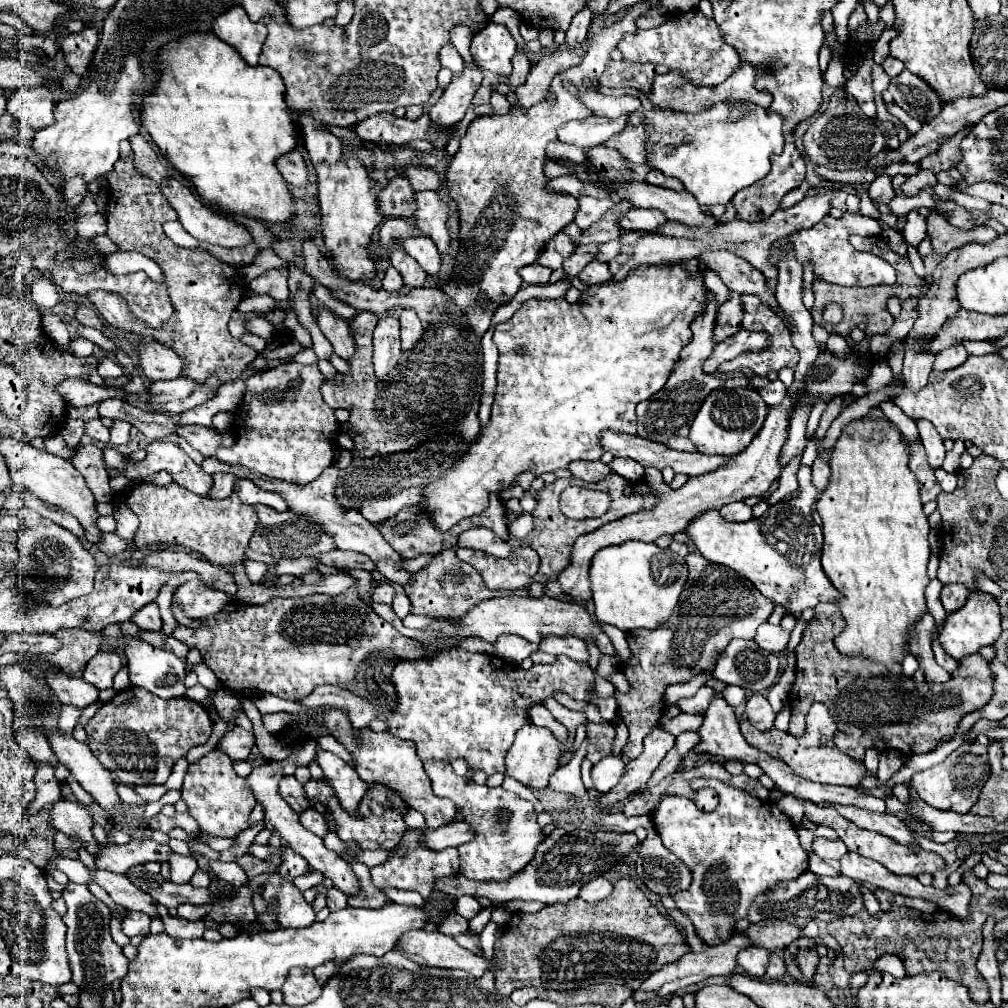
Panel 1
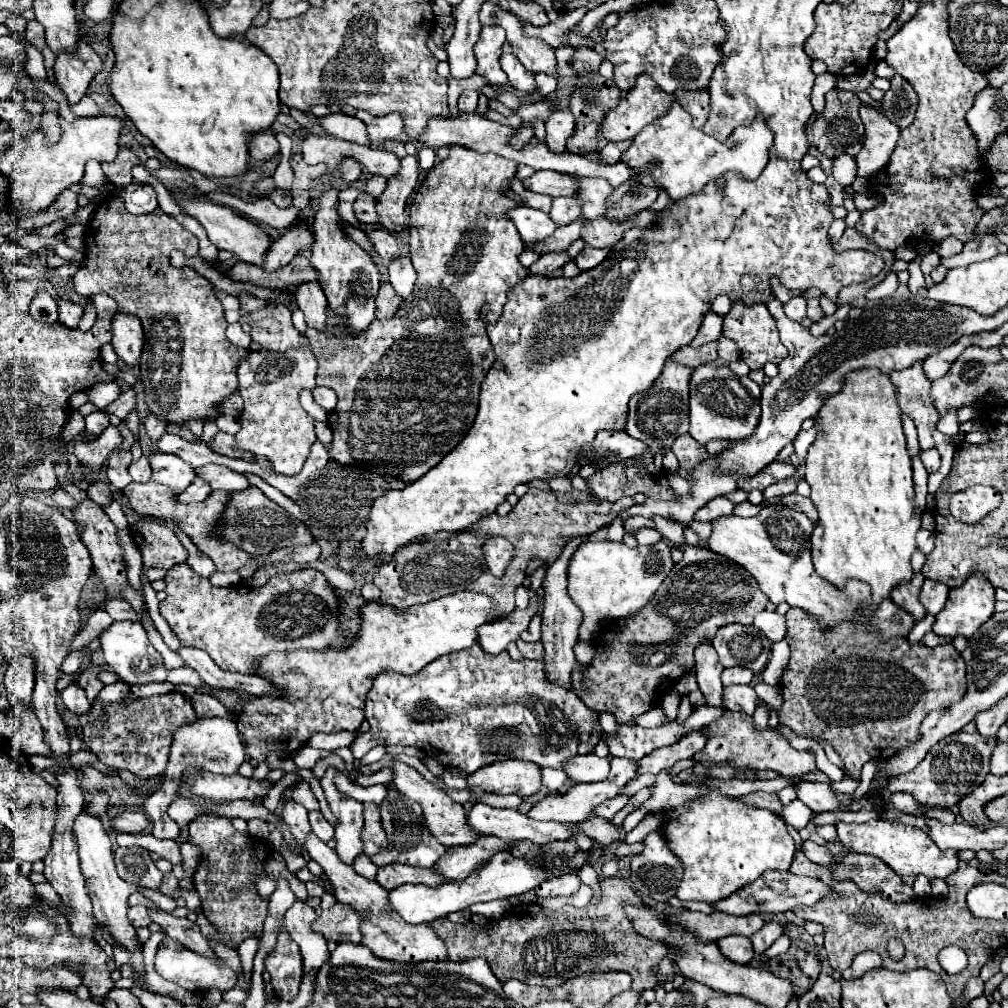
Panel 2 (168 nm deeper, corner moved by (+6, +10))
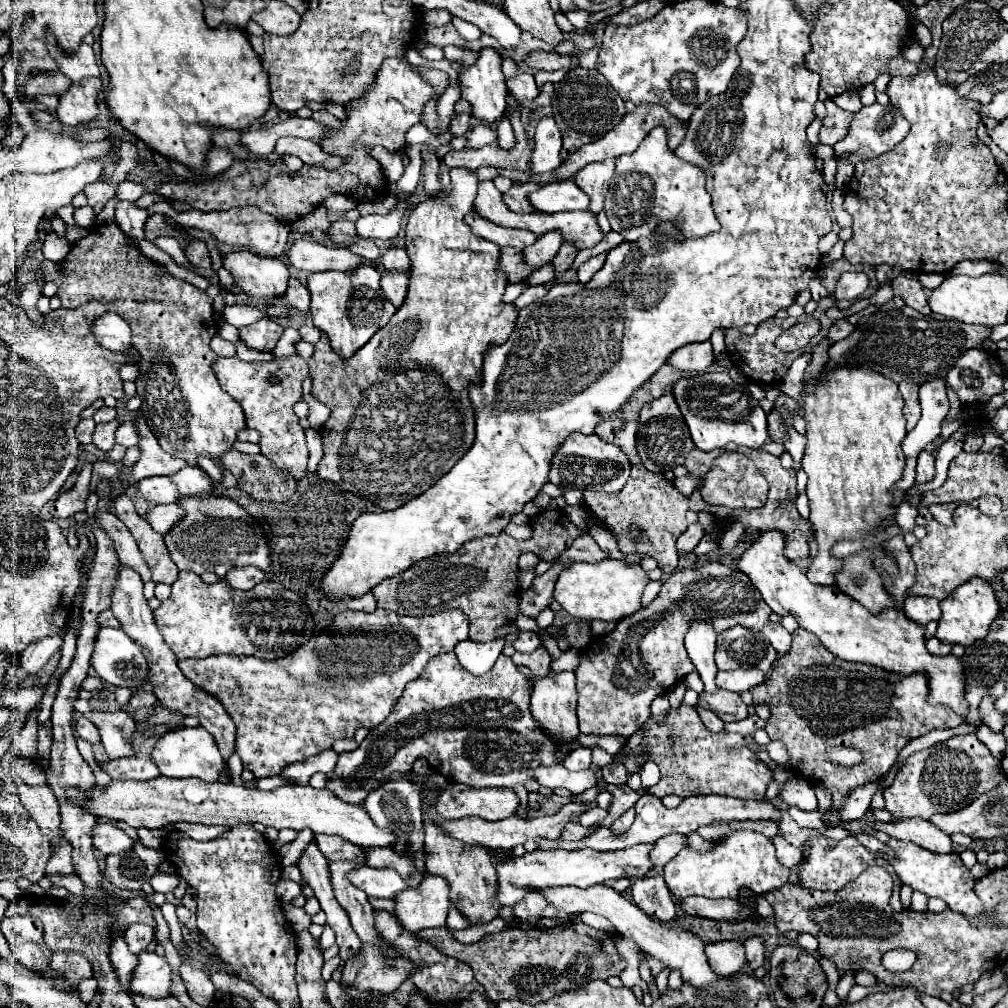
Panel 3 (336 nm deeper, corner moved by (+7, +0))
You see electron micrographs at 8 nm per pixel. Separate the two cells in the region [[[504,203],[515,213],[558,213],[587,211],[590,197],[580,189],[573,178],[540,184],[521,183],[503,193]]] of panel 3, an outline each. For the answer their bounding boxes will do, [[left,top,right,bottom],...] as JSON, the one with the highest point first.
[[529,178,590,213],[503,181,542,213]]

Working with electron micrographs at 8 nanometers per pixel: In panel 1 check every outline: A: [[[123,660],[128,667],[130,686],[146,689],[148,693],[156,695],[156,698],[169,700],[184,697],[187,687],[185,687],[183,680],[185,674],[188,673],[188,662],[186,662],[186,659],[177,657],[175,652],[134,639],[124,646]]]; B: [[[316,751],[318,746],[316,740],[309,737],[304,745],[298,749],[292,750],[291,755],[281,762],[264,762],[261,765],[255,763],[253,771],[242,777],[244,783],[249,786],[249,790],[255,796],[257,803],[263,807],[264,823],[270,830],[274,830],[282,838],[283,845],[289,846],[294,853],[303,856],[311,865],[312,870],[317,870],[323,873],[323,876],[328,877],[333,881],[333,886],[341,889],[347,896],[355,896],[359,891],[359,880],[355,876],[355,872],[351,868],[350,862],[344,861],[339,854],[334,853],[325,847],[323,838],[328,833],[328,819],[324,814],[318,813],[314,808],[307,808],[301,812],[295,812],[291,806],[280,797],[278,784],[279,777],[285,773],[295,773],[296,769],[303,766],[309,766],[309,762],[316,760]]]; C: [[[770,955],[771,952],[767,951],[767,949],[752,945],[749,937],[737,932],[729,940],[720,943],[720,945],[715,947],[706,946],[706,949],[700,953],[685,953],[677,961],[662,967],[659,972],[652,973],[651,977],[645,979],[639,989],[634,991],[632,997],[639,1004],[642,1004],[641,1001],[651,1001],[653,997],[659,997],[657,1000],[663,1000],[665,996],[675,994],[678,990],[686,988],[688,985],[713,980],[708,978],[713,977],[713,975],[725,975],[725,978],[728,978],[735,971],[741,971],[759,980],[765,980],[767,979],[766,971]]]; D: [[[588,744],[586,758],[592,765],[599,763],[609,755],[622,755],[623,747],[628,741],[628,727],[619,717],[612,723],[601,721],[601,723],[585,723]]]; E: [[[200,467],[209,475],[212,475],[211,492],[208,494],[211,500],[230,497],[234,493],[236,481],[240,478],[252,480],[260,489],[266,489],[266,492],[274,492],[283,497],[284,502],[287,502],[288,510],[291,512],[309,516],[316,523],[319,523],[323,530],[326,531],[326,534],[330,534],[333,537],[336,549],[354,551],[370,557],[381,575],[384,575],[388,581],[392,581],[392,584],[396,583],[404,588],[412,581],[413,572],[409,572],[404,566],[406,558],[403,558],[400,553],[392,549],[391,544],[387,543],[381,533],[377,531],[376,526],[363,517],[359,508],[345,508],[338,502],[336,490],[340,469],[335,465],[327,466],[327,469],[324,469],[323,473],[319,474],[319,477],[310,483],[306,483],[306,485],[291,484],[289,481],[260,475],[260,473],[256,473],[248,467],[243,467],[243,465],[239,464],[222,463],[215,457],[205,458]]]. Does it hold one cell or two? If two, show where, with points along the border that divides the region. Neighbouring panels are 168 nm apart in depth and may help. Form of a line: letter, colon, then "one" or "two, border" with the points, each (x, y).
A: one
B: two, border (298, 812), (298, 820), (307, 829), (322, 838)
C: two, border (752, 945), (743, 948), (736, 955), (736, 962), (740, 970)
D: two, border (613, 722), (616, 735), (612, 754)
E: two, border (212, 475), (215, 472), (226, 471), (236, 473), (240, 477)

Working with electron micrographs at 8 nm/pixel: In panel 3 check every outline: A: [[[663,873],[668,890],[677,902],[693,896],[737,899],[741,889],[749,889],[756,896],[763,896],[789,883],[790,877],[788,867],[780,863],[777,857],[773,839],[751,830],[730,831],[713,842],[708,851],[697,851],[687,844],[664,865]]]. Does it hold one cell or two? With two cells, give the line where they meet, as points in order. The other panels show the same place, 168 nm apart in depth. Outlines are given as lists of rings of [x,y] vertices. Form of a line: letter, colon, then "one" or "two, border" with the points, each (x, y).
A: one

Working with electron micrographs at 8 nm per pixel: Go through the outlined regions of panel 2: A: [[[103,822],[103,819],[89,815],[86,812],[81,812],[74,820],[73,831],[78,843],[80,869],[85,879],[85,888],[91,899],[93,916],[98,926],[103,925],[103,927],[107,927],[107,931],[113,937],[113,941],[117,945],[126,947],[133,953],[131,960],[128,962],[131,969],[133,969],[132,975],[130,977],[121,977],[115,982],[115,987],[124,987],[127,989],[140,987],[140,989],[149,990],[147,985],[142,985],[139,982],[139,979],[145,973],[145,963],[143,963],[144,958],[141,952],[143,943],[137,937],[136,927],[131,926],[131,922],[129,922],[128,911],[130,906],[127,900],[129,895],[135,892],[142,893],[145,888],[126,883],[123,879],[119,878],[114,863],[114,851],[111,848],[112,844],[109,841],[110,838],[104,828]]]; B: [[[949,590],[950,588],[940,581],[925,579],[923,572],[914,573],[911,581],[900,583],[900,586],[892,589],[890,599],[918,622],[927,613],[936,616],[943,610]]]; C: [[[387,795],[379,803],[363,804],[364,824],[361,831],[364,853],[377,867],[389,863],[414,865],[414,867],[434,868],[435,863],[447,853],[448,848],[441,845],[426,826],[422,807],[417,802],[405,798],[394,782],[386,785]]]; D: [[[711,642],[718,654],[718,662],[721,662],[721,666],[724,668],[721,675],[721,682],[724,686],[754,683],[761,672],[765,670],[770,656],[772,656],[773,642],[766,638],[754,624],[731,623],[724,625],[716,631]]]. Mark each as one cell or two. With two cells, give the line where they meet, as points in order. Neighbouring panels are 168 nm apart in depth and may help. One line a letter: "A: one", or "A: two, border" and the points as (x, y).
A: one
B: two, border (925, 579), (920, 586), (918, 598), (926, 613)
C: two, border (378, 806), (380, 822), (388, 844), (370, 857)
D: two, border (724, 668), (735, 665), (744, 666), (757, 676)

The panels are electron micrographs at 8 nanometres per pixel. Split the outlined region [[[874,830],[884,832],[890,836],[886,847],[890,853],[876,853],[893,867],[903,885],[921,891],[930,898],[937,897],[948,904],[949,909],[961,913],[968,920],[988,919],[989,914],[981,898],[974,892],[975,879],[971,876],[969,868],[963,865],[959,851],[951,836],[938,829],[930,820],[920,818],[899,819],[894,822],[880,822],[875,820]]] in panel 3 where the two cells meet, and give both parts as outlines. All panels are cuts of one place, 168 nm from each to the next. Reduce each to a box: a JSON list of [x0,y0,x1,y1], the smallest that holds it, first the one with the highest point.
[[873,818,957,855],[875,837,988,920]]

